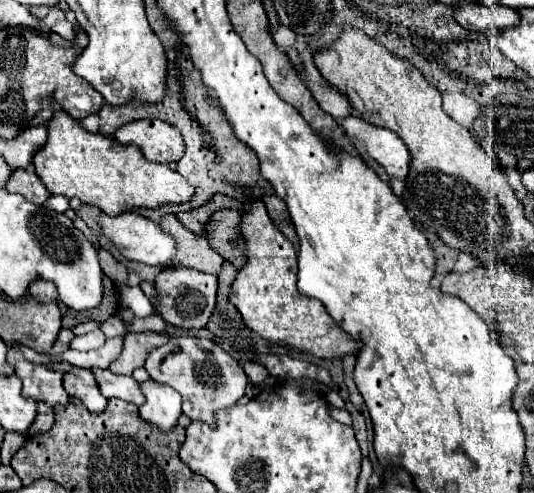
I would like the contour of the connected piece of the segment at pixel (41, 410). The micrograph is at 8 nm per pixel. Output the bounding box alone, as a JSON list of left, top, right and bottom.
[28,403,54,437]

